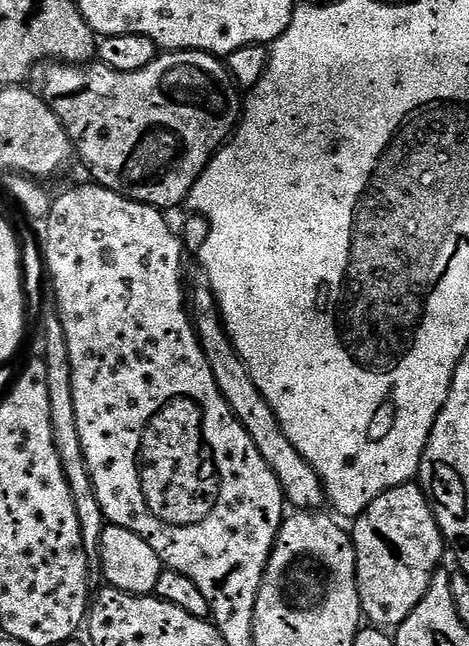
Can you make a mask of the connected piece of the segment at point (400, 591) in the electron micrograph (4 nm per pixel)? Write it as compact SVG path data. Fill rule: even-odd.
M413 481L388 488L363 511L362 515L355 517L353 524L350 535L355 546L355 574L361 611L365 619L375 627L397 627L425 597L433 574L441 567L444 548L446 552L446 541L441 534L441 528L433 516L423 488Z

